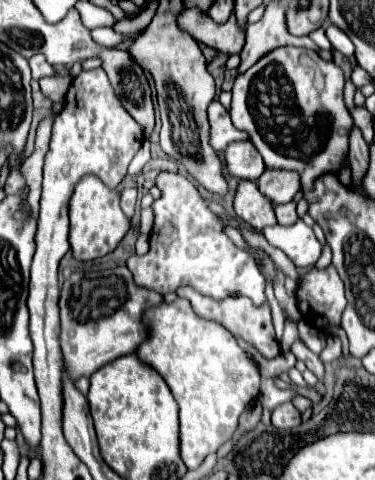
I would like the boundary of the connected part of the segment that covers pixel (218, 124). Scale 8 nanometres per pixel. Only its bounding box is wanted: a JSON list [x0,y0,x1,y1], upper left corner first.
[209,100,249,154]

